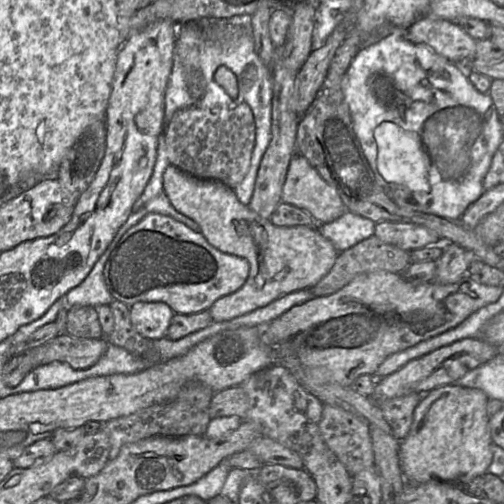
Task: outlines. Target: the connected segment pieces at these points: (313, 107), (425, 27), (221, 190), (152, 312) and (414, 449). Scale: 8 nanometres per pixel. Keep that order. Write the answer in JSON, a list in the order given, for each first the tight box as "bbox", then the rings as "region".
[{"bbox":[296,84,503,270],"region":[[[340,84],[330,88],[325,88],[324,85],[321,87],[316,99],[300,117],[296,136],[296,146],[297,153],[305,157],[321,177],[336,190],[346,207],[346,211],[368,218],[375,223],[381,221],[394,221],[421,225],[435,232],[439,237],[446,238],[468,250],[472,253],[473,257],[480,259],[492,267],[503,270],[502,258],[495,253],[493,246],[483,242],[473,230],[465,229],[457,220],[449,220],[434,214],[418,212],[400,207],[389,197],[387,190],[382,188],[377,182],[373,170],[371,169],[353,130],[349,107],[345,101]]]},{"bbox":[402,17,476,63],"region":[[[420,17],[402,36],[413,44],[424,44],[452,63],[473,58],[476,40],[451,21]]]},{"bbox":[163,166,339,322],"region":[[[168,166],[164,172],[164,175],[163,175],[163,186],[164,186],[164,193],[167,195],[172,206],[177,211],[179,211],[183,215],[187,216],[188,218],[192,219],[200,226],[200,229],[201,229],[200,233],[203,234],[203,236],[205,237],[205,239],[207,240],[207,242],[210,245],[212,245],[214,248],[216,248],[217,250],[219,250],[223,253],[243,258],[243,259],[247,260],[249,263],[249,266],[250,266],[249,274],[248,274],[247,280],[244,283],[244,285],[236,292],[229,294],[229,295],[226,295],[222,298],[219,298],[208,309],[208,311],[213,319],[213,322],[223,322],[223,321],[228,321],[228,320],[237,318],[237,317],[242,316],[244,314],[247,314],[251,311],[254,311],[260,307],[266,306],[267,304],[271,303],[272,301],[276,300],[277,298],[279,298],[283,295],[294,292],[296,290],[300,290],[300,289],[304,289],[304,288],[311,288],[317,282],[319,282],[321,280],[321,278],[323,278],[330,271],[330,269],[334,265],[335,260],[339,254],[338,251],[334,248],[333,244],[328,239],[326,239],[325,237],[323,237],[320,234],[317,227],[304,226],[304,225],[293,226],[293,227],[276,226],[271,222],[270,219],[262,218],[257,213],[250,210],[248,205],[246,206],[246,205],[243,205],[242,203],[240,203],[240,201],[238,200],[237,196],[235,195],[233,189],[230,188],[229,186],[223,184],[223,183],[213,181],[213,180],[198,179],[198,178],[195,178],[195,177],[181,171],[180,169],[174,167],[174,166]]]},{"bbox":[130,302,173,340],"region":[[[139,302],[130,307],[134,329],[150,340],[166,337],[173,316],[172,309],[162,302]]]},{"bbox":[398,384,493,485],"region":[[[452,384],[439,386],[422,396],[421,401],[414,410],[413,421],[410,430],[407,436],[399,442],[398,454],[400,467],[407,485],[419,485],[424,483],[447,483],[453,485],[462,485],[471,480],[472,478],[483,475],[487,472],[493,458],[493,441],[490,434],[489,416],[487,414],[486,408],[488,401],[489,397],[480,389],[462,387]]]}]

